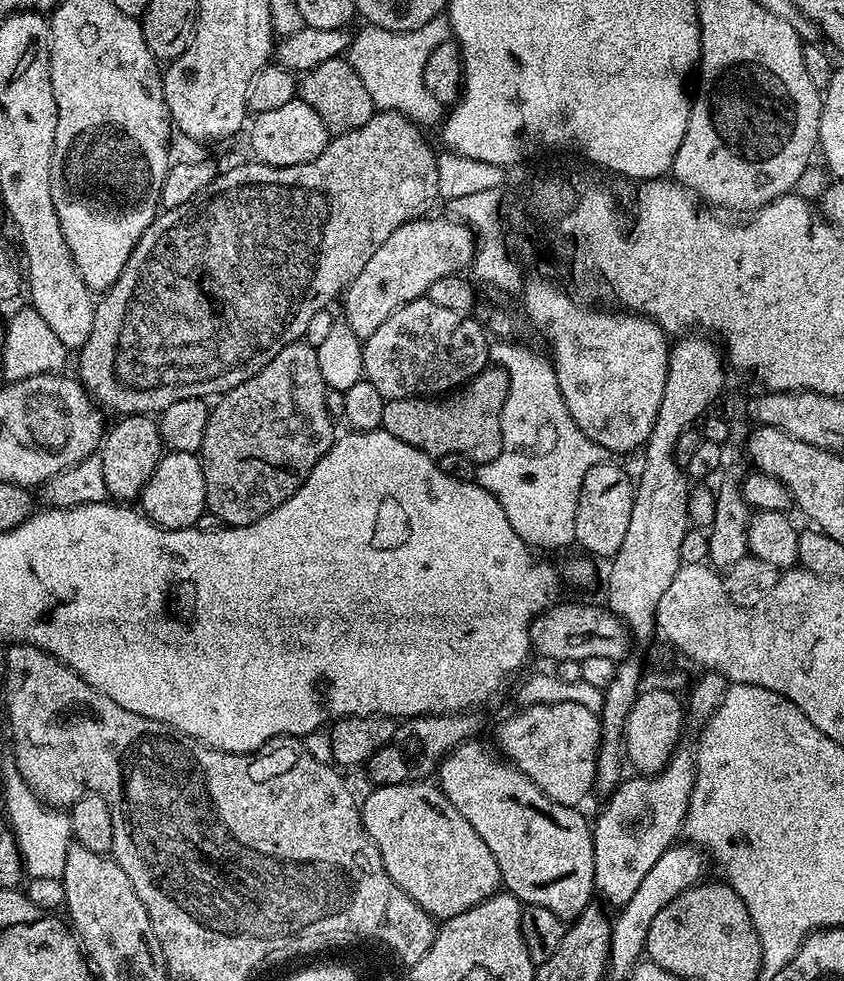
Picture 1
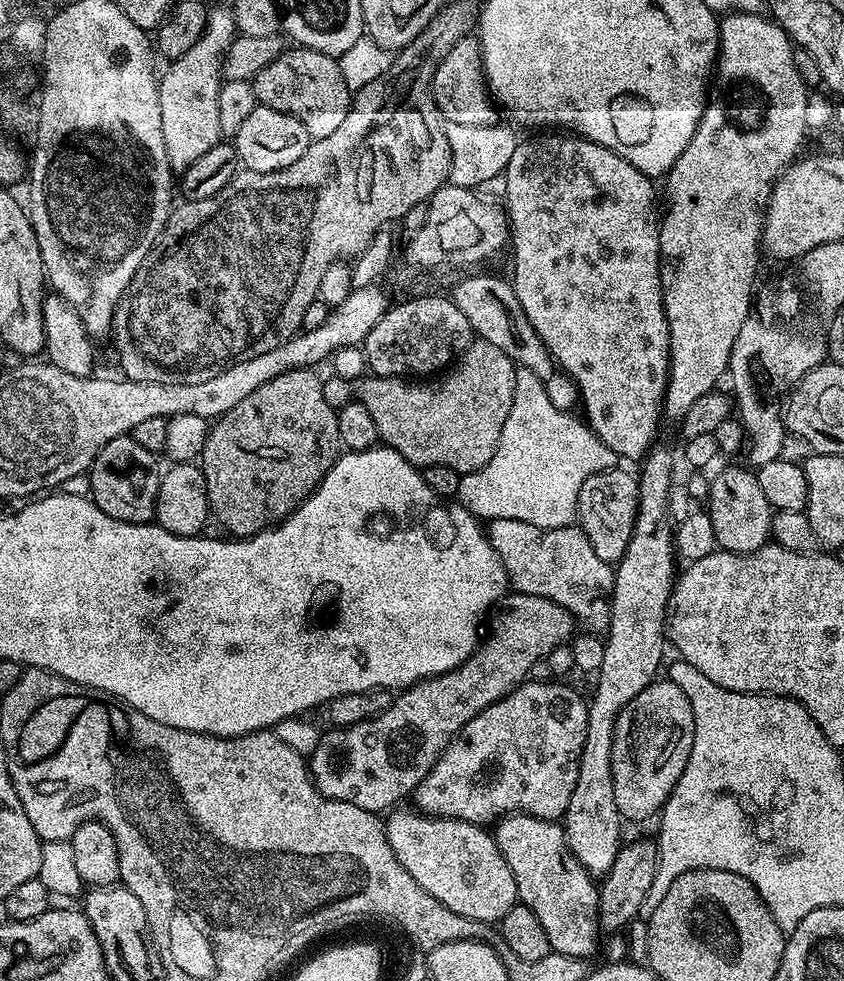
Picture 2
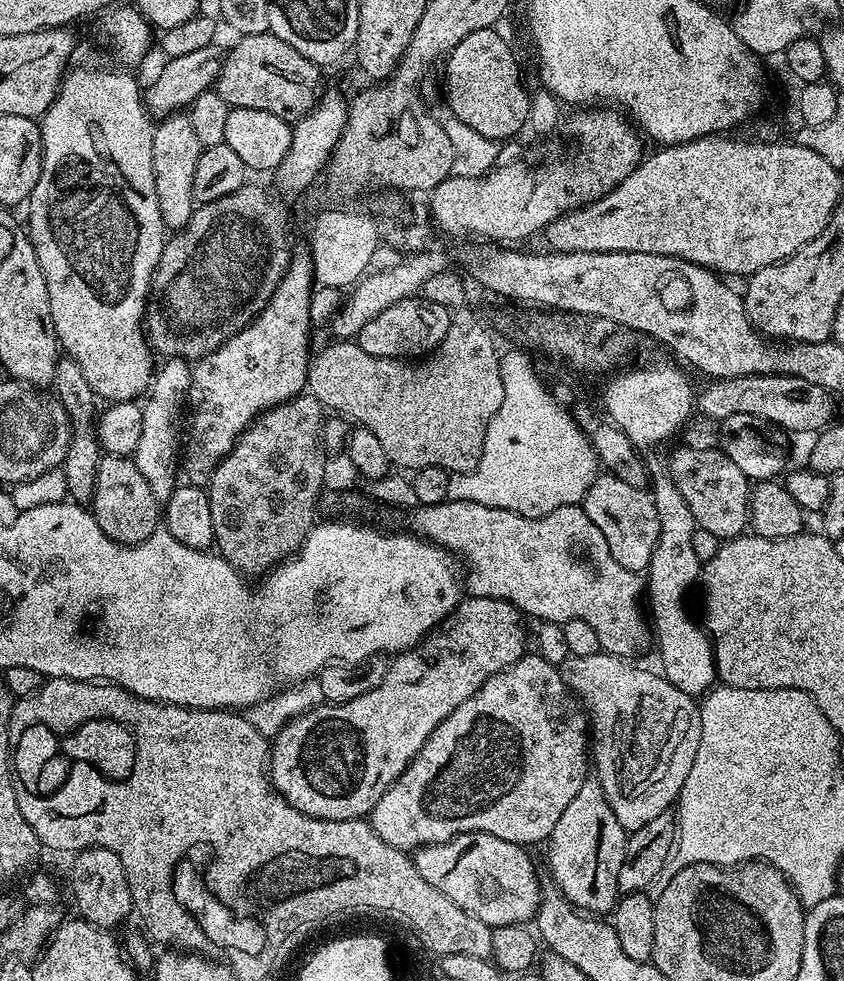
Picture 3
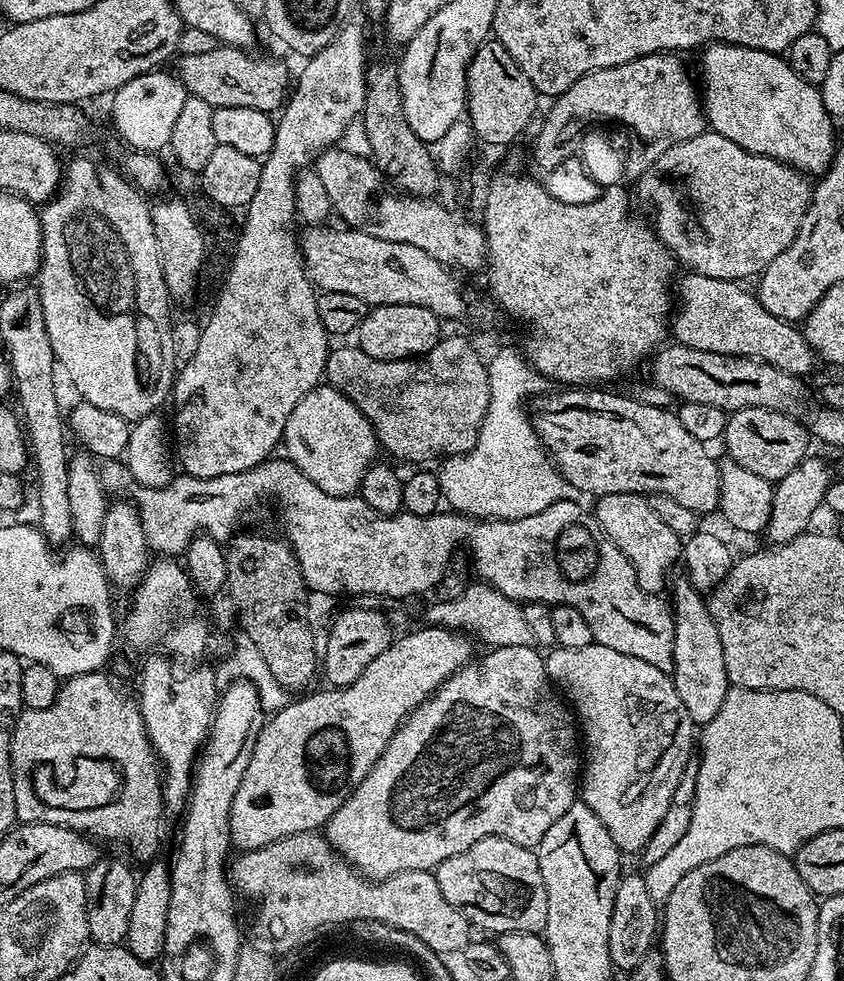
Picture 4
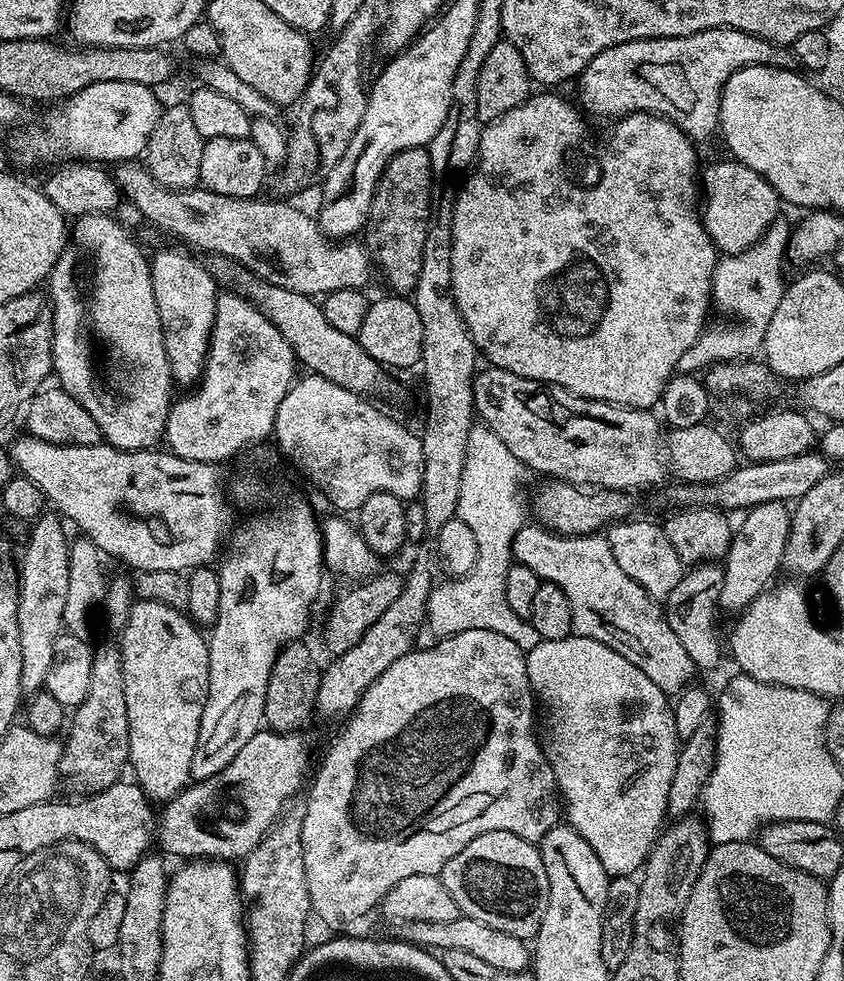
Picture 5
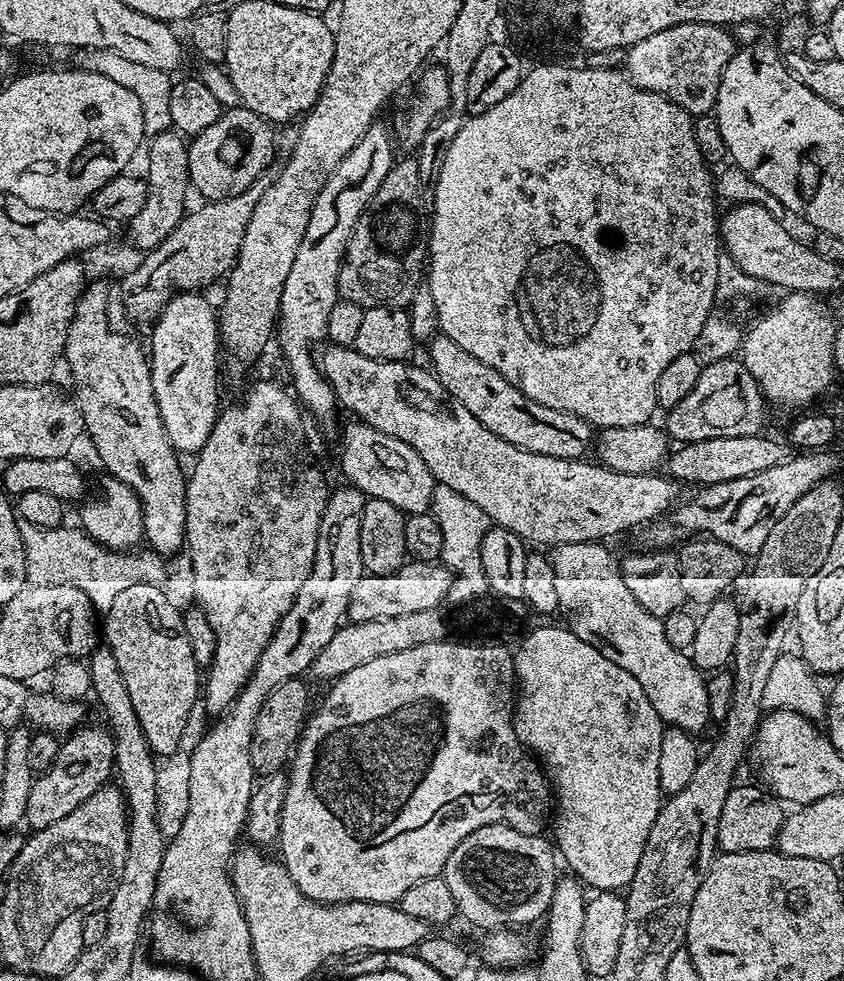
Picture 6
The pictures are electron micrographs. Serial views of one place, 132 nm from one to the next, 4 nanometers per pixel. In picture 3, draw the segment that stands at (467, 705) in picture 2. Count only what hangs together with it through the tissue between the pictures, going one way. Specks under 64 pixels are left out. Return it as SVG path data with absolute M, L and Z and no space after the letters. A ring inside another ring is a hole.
M465 595L455 612L436 631L429 632L415 648L399 653L393 659L396 661L384 668L382 682L374 690L345 704L325 702L289 721L270 744L272 787L304 816L323 820L367 817L378 798L411 766L412 759L436 727L491 676L506 670L526 654L524 623L524 613L502 598Z

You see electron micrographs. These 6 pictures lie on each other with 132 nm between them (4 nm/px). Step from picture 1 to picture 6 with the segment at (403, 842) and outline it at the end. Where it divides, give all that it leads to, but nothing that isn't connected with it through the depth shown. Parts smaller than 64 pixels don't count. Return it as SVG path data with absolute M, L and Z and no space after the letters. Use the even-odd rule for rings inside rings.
M491 824L474 830L474 834L458 842L442 873L446 886L450 886L450 894L454 894L457 913L483 930L512 930L520 926L516 924L532 924L540 915L541 919L552 904L558 879L557 849L544 839L543 835L522 834L509 824Z

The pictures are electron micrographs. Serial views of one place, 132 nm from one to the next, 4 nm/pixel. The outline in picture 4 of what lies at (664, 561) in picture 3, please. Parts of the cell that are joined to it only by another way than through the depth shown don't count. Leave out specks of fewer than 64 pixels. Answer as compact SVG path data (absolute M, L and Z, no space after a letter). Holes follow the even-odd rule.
M687 579L680 581L671 589L670 607L676 617L674 626L674 668L670 675L677 688L686 713L692 719L693 725L703 726L722 710L722 702L726 702L729 690L726 674L726 658L722 658L722 637L718 635L718 626L708 609L705 597Z

